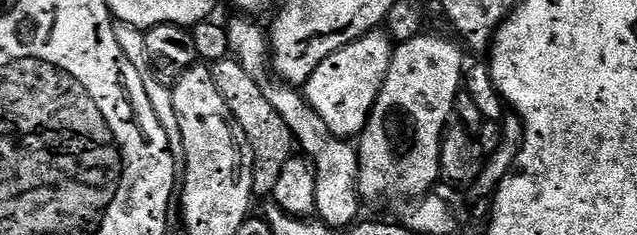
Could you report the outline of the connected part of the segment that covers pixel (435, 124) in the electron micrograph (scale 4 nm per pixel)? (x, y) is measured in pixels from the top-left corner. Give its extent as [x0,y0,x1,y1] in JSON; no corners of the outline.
[356,35,466,201]

